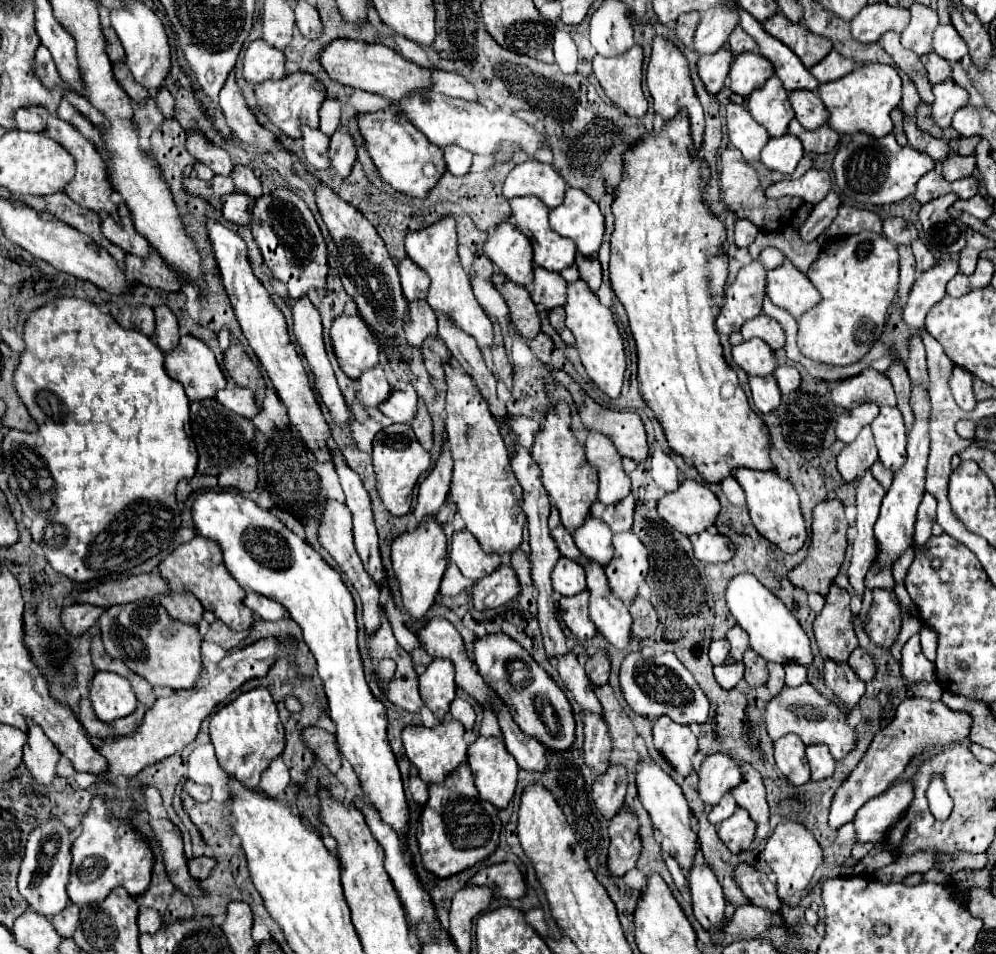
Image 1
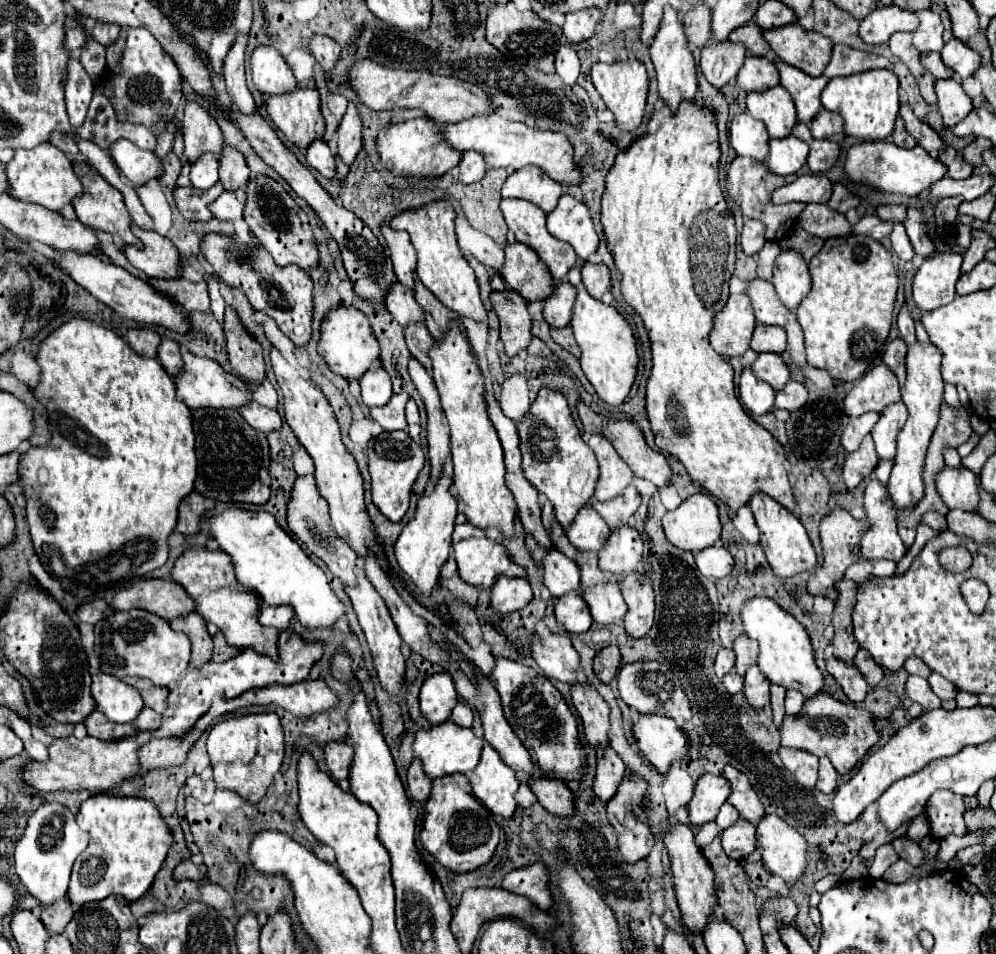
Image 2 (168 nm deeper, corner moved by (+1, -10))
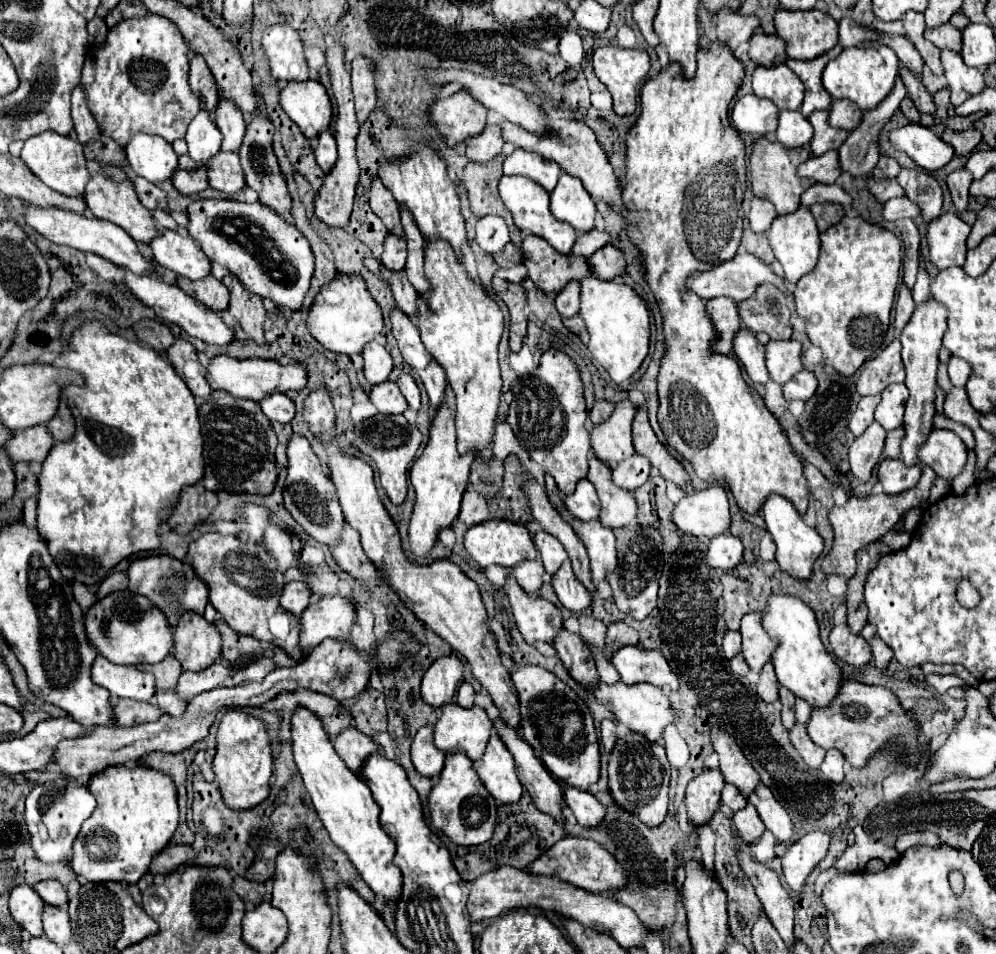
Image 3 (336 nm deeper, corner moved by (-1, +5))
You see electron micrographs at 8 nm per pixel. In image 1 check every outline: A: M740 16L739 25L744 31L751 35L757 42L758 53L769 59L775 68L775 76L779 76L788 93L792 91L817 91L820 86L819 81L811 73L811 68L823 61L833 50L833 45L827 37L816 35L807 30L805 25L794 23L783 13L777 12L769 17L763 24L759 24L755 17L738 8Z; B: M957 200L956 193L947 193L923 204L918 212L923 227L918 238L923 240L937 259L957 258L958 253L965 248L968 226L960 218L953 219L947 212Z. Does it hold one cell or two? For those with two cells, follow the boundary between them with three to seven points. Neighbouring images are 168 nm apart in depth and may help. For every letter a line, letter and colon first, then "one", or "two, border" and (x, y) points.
A: two, border (762, 24), (771, 35), (778, 38), (810, 70)
B: one

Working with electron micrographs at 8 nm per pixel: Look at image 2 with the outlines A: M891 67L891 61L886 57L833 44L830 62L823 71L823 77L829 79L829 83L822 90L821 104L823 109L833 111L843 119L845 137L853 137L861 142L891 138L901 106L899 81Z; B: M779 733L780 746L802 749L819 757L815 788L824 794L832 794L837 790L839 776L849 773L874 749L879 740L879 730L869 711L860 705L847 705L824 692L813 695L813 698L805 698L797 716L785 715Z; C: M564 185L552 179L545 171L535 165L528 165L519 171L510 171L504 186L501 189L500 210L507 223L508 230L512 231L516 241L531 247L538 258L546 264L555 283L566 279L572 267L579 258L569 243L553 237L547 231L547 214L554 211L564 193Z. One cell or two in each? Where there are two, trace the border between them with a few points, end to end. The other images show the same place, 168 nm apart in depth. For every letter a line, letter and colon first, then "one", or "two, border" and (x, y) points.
A: two, border (890, 69), (873, 68), (847, 76), (835, 76), (829, 80)
B: two, border (819, 758), (825, 756), (839, 775)
C: two, border (501, 198), (515, 197), (529, 200), (546, 214)

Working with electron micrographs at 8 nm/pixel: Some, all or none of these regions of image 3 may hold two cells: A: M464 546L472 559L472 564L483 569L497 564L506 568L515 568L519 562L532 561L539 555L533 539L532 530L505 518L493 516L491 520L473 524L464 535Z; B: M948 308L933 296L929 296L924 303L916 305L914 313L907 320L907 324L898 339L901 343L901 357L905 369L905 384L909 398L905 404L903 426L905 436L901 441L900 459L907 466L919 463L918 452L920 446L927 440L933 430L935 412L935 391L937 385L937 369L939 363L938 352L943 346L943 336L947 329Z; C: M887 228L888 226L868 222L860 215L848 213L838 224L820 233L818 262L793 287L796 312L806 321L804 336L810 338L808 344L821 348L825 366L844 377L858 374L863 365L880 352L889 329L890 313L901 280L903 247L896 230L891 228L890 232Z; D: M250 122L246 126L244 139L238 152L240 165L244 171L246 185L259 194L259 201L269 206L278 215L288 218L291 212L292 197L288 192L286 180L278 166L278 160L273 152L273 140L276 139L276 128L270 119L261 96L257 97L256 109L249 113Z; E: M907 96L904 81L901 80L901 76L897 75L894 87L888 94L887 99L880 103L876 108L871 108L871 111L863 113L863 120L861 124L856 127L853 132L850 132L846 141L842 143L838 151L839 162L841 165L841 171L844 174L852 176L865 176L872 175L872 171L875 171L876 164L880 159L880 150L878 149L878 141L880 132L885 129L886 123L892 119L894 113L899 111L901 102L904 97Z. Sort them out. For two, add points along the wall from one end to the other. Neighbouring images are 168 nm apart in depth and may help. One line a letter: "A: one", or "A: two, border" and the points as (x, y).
A: one
B: one
C: one
D: one
E: one

